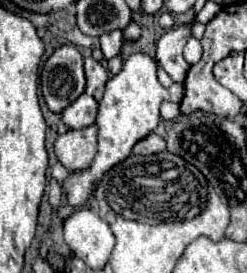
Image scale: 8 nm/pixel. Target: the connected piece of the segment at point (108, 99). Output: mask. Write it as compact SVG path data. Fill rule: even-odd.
M131 53L123 61L123 69L113 75L107 81L105 95L99 101L99 113L97 113L97 125L99 125L99 151L93 159L93 165L83 171L69 175L63 183L63 189L67 193L67 199L71 205L81 205L87 201L87 197L93 193L95 183L119 161L123 161L133 145L153 133L153 129L159 123L159 105L165 100L178 101L180 103L184 95L182 83L174 83L170 88L165 88L157 81L157 61L149 57L147 53Z

